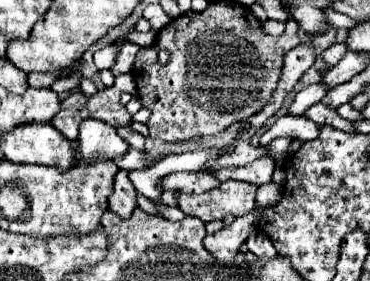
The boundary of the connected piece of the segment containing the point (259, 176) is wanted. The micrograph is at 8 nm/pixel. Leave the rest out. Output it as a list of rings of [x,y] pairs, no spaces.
[[[264,155],[264,157],[258,157],[254,163],[250,165],[244,165],[244,167],[226,167],[226,169],[218,169],[218,171],[212,171],[214,177],[218,181],[226,181],[226,179],[236,179],[236,181],[246,181],[246,183],[254,183],[254,185],[264,185],[272,179],[272,173],[274,173],[274,159]]]

